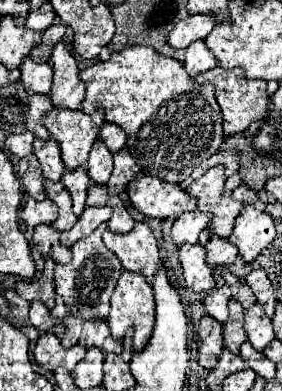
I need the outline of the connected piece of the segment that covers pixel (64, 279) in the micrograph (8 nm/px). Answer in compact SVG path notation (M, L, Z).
M104 223L88 237L76 241L76 245L72 245L72 261L68 265L56 265L54 269L56 307L52 309L54 317L64 317L66 313L74 313L82 319L98 319L98 317L106 319L108 317L110 295L122 273L122 265L116 253L112 253L102 241L102 233L106 227L108 225Z

